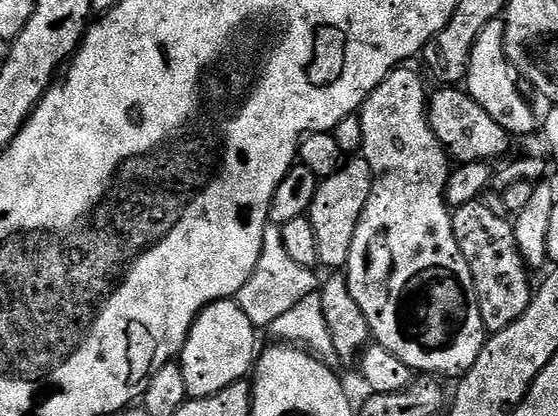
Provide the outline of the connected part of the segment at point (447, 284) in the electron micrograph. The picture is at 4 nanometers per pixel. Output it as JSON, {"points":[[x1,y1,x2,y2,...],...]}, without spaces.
{"points":[[411,68,392,70,357,111,363,141,361,156,369,164,372,180,365,212,361,212,357,232,353,232,353,248,349,248,345,277,349,292,353,292,353,300,357,300,361,312,365,312,372,339,378,345,389,348,397,360,405,360,408,368,420,375,462,376,477,360,489,335,481,320,473,272,469,272,469,264,465,256,461,256,457,236,453,236,452,211,446,196,447,177,453,166,427,122,429,90,407,69]]}

